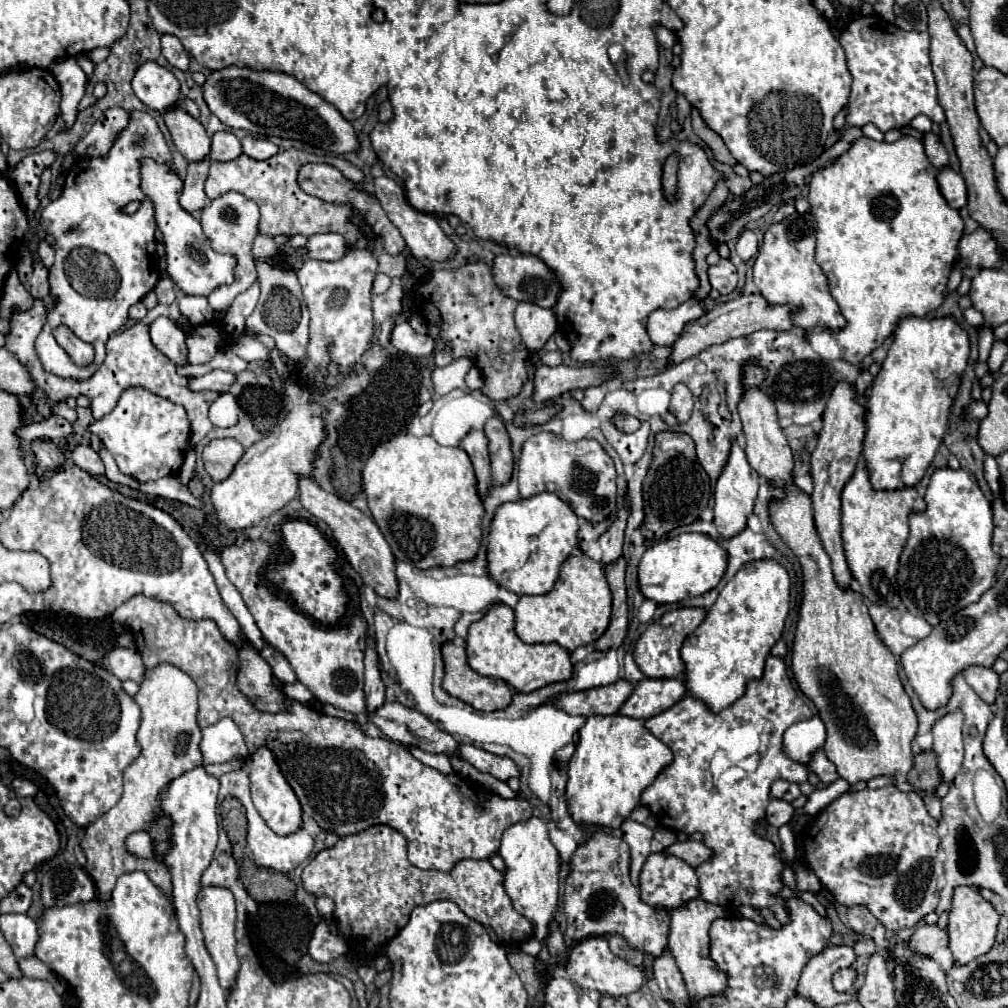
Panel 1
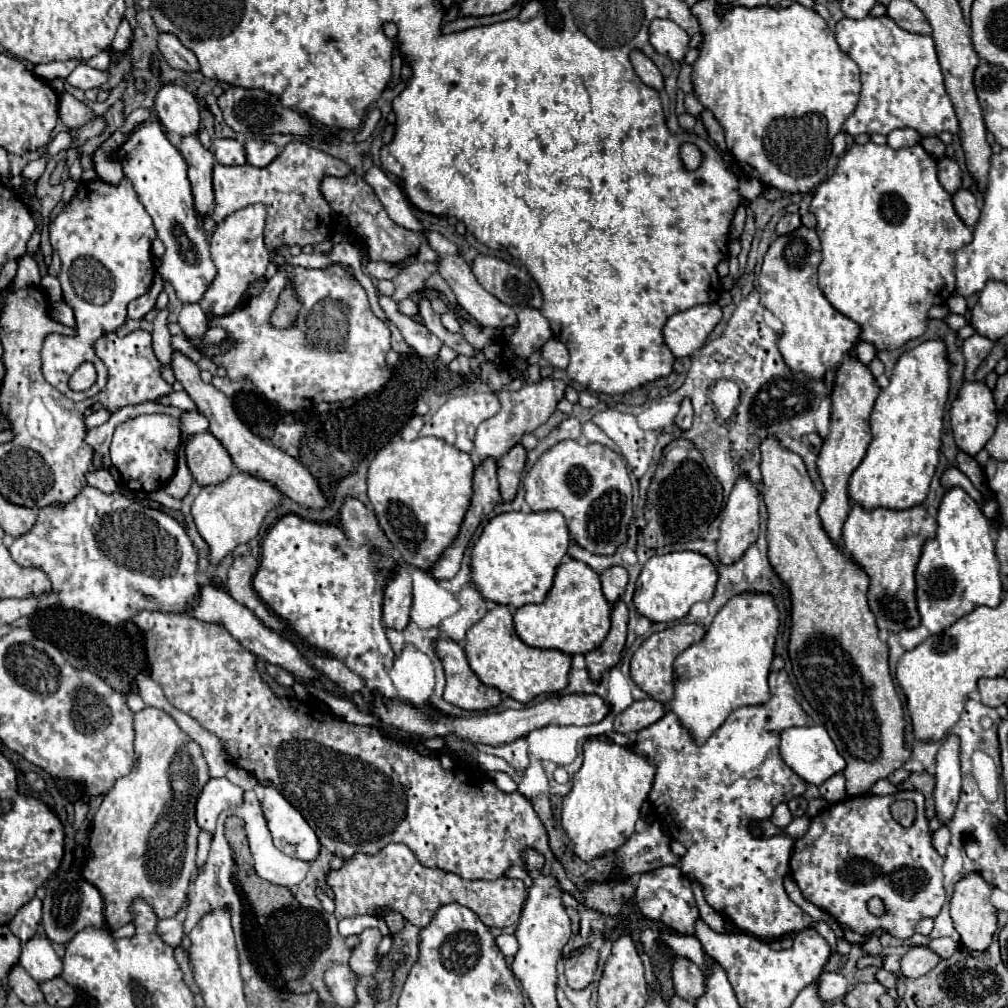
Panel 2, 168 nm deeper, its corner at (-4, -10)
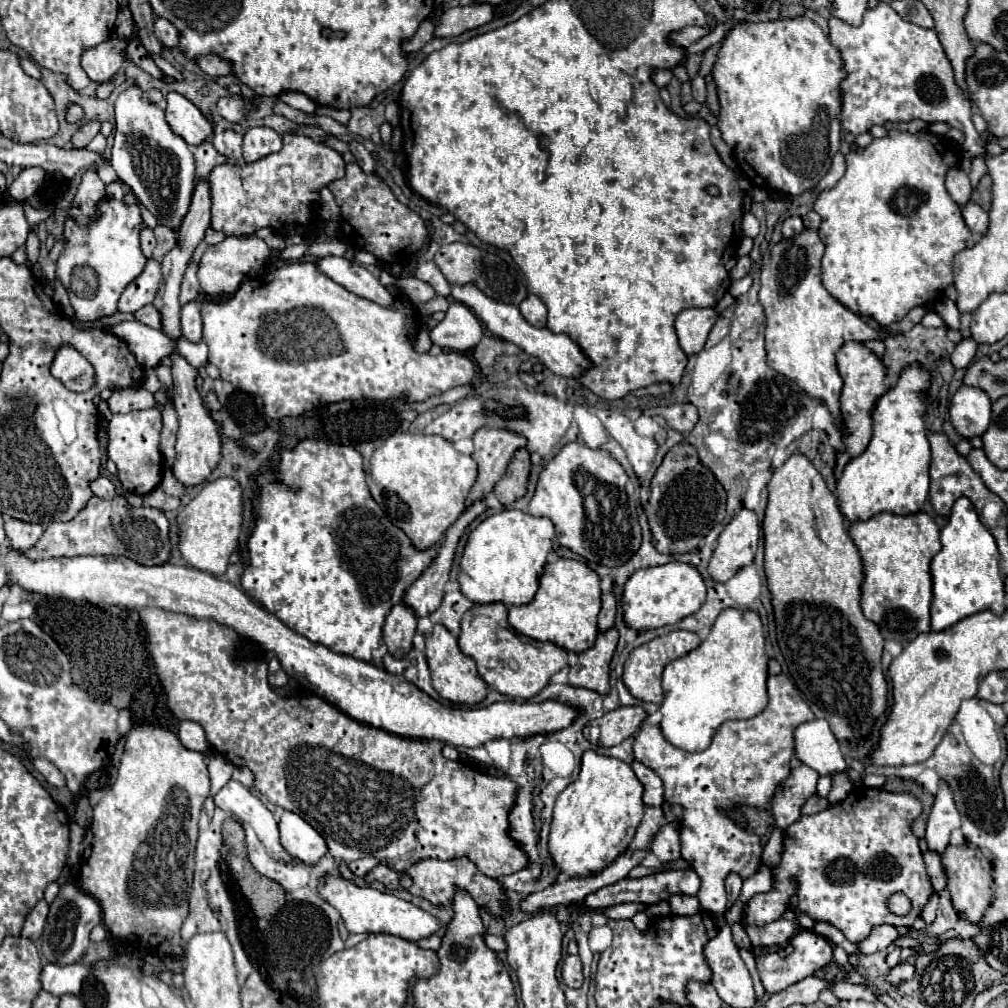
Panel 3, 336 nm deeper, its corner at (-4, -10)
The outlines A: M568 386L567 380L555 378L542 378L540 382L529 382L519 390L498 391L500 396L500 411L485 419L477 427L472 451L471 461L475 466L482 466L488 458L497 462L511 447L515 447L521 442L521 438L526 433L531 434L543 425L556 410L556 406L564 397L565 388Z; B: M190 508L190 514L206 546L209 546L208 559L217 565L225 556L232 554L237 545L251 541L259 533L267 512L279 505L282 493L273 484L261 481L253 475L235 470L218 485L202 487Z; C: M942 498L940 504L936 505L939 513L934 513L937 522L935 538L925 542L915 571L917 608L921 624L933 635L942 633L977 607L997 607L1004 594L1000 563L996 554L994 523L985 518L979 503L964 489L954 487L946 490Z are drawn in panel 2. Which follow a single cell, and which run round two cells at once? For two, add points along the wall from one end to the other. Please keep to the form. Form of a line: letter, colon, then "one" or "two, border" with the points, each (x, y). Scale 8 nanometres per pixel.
A: one
B: one
C: one

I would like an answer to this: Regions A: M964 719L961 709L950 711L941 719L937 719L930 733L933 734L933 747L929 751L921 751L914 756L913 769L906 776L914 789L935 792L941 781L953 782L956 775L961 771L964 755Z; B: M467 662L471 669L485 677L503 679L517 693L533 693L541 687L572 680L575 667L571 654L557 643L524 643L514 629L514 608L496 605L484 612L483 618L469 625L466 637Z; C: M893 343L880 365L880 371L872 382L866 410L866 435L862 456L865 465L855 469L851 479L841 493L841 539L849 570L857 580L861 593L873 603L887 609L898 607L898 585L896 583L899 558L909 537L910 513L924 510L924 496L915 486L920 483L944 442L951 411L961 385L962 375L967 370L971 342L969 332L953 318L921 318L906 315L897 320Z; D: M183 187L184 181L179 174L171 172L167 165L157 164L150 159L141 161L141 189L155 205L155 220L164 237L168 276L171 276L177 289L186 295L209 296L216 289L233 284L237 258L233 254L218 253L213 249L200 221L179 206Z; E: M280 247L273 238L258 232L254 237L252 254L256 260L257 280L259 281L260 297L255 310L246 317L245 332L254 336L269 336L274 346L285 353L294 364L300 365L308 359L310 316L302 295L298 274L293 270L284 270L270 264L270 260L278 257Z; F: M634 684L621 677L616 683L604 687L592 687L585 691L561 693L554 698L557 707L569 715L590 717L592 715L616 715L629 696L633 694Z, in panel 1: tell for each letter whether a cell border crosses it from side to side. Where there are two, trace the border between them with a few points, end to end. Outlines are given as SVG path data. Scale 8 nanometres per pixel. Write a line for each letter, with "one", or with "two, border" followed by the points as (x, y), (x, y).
A: two, border (931, 750), (936, 754), (937, 766), (942, 780)
B: one
C: two, border (865, 463), (870, 484), (874, 488), (892, 490), (903, 486), (914, 487)
D: one
E: one
F: one

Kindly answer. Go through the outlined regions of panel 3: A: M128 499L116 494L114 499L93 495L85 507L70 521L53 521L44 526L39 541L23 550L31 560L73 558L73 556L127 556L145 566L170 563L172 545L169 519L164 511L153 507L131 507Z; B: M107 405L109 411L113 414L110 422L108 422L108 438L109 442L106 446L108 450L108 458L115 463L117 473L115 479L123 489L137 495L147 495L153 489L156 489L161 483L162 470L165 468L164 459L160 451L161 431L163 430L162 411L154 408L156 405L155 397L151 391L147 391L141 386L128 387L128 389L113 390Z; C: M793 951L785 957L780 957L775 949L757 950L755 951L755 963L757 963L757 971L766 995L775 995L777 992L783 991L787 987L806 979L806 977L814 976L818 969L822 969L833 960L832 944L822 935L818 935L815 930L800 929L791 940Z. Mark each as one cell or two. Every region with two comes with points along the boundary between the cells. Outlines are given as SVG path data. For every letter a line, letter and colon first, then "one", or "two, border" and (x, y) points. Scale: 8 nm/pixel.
A: one
B: two, border (153, 408), (136, 409), (114, 414)
C: one

